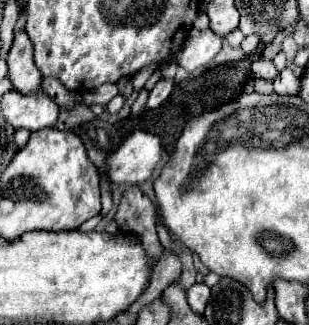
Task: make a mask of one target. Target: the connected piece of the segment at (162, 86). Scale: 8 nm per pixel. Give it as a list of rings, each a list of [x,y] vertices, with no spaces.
[[[161,79],[151,91],[149,91],[149,101],[147,109],[157,109],[173,91],[173,79]]]

